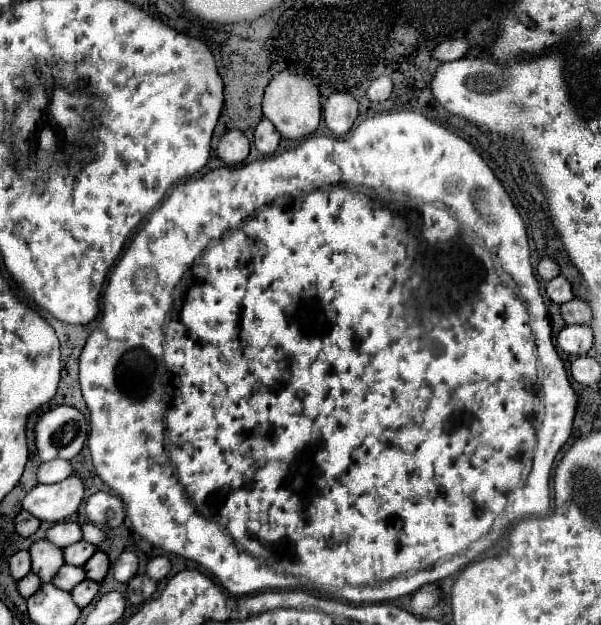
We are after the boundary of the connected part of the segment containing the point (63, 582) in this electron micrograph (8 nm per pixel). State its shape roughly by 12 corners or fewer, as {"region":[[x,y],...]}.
{"region":[[63,565],[53,583],[73,591],[85,579],[85,569]]}

